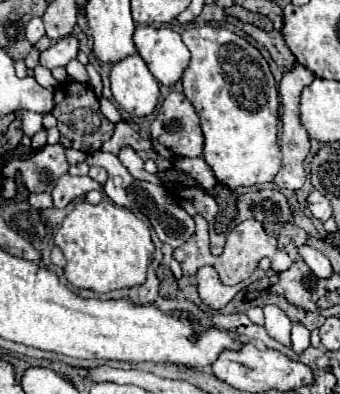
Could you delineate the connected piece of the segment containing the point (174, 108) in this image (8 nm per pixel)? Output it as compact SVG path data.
M171 92L163 100L151 124L151 138L187 158L203 156L203 132L199 126L199 116L185 94Z

